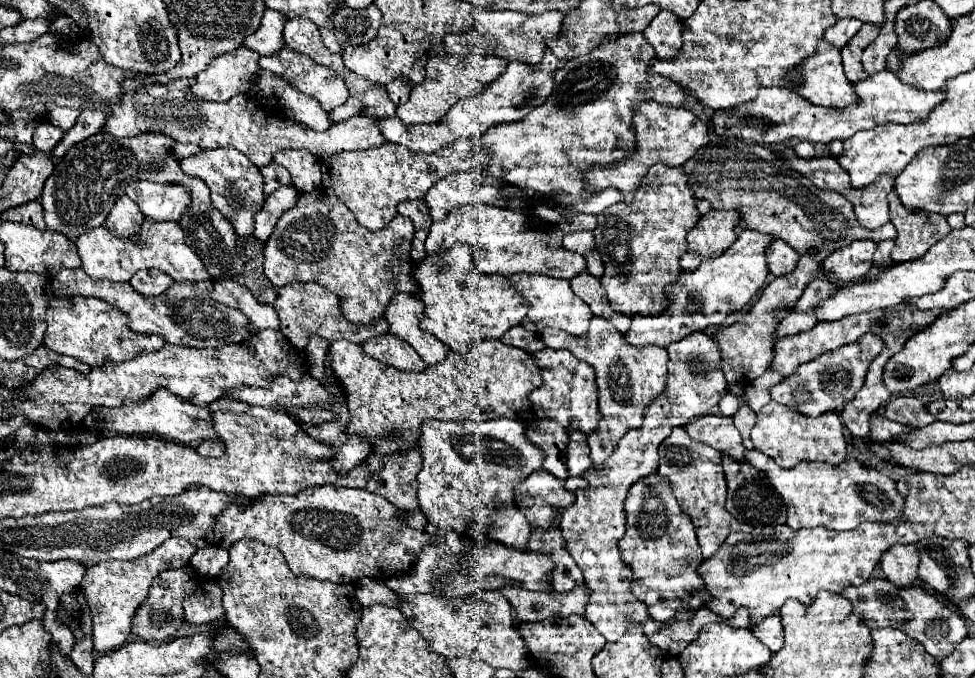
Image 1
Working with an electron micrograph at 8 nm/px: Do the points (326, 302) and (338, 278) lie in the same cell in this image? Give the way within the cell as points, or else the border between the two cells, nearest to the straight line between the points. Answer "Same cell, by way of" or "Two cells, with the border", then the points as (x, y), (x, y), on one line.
Two cells, with the border (292, 283), (314, 282), (323, 288), (329, 289), (340, 299), (344, 319), (358, 327)

